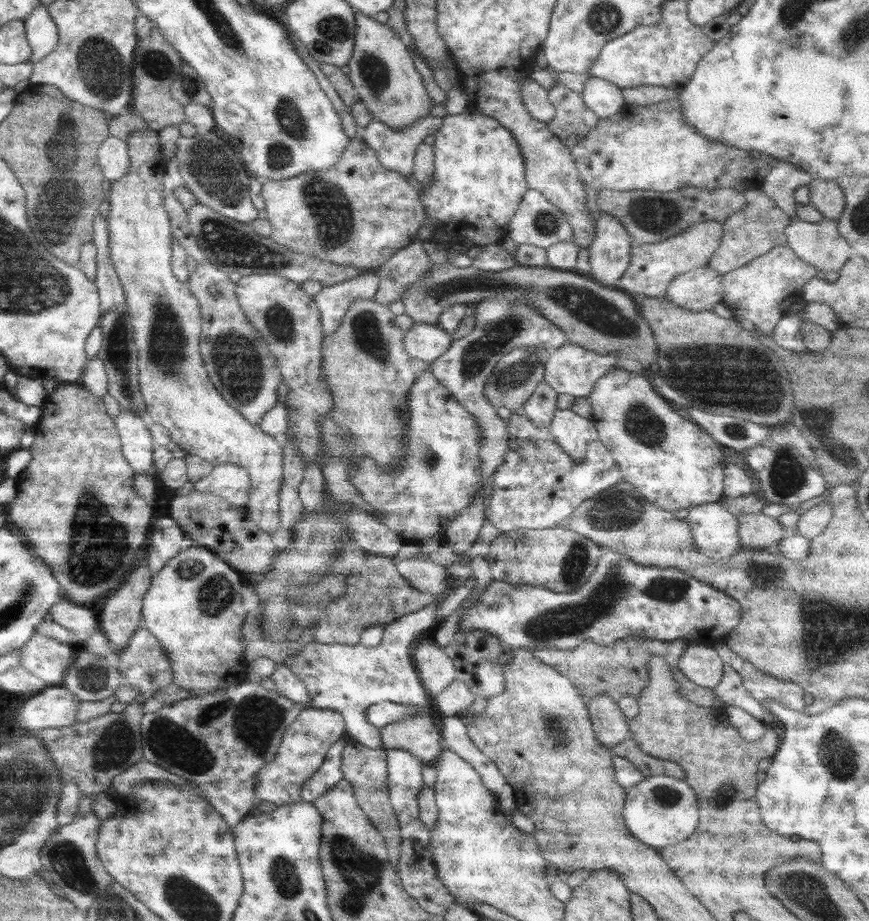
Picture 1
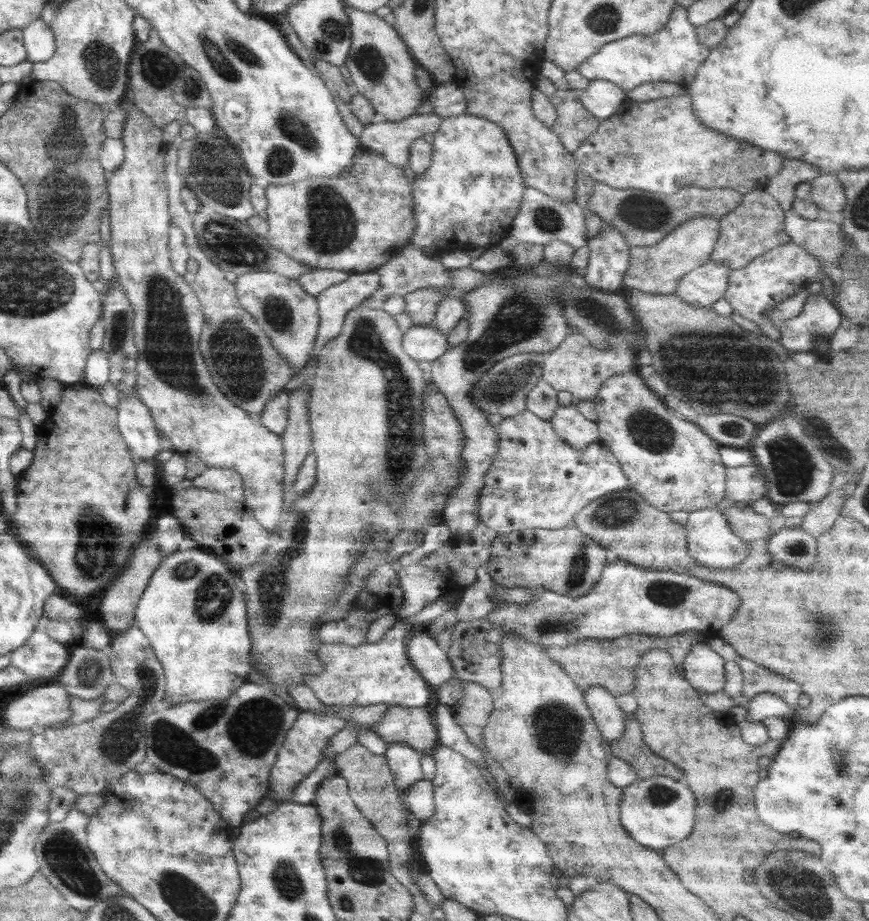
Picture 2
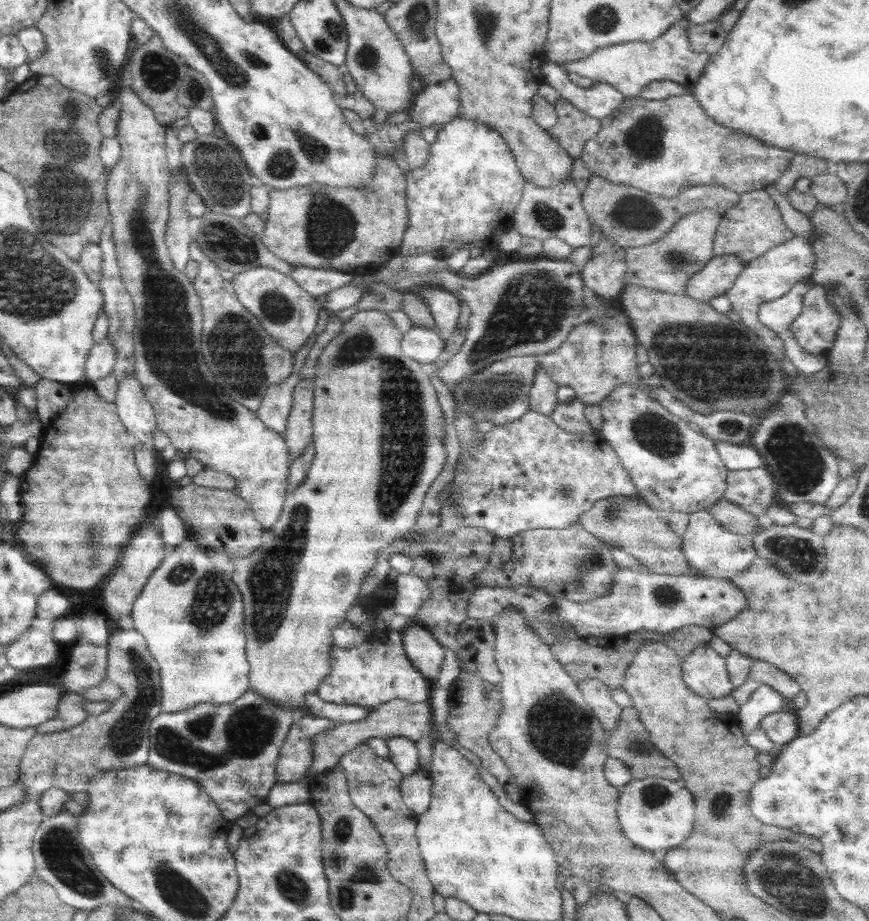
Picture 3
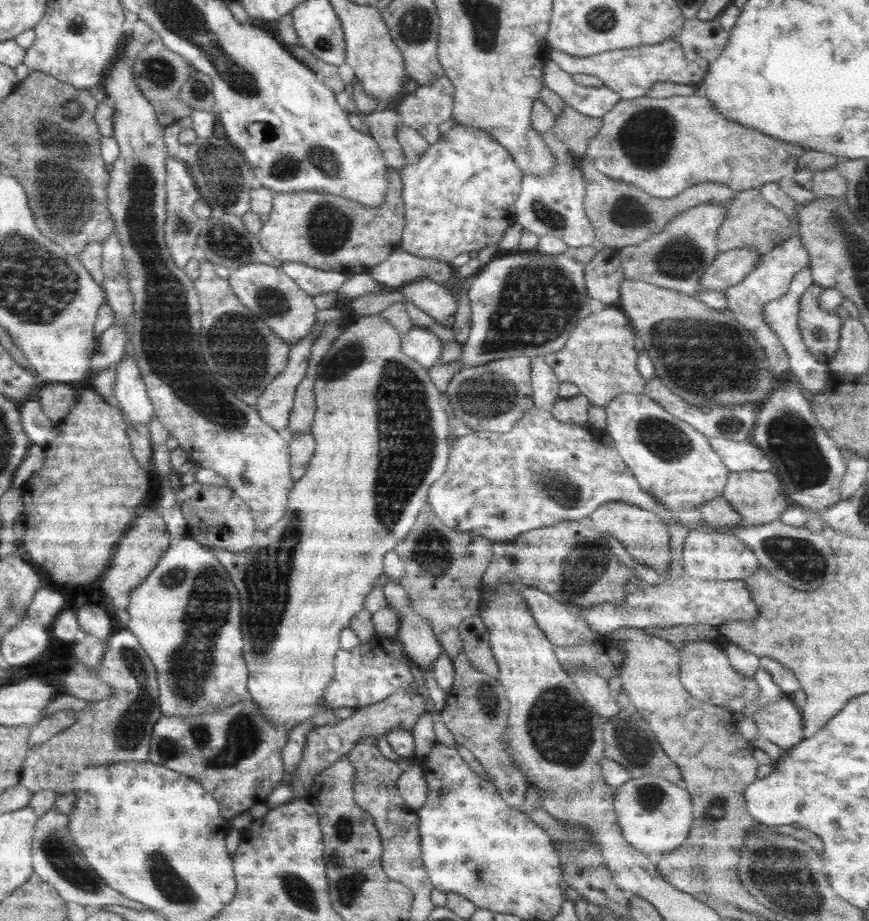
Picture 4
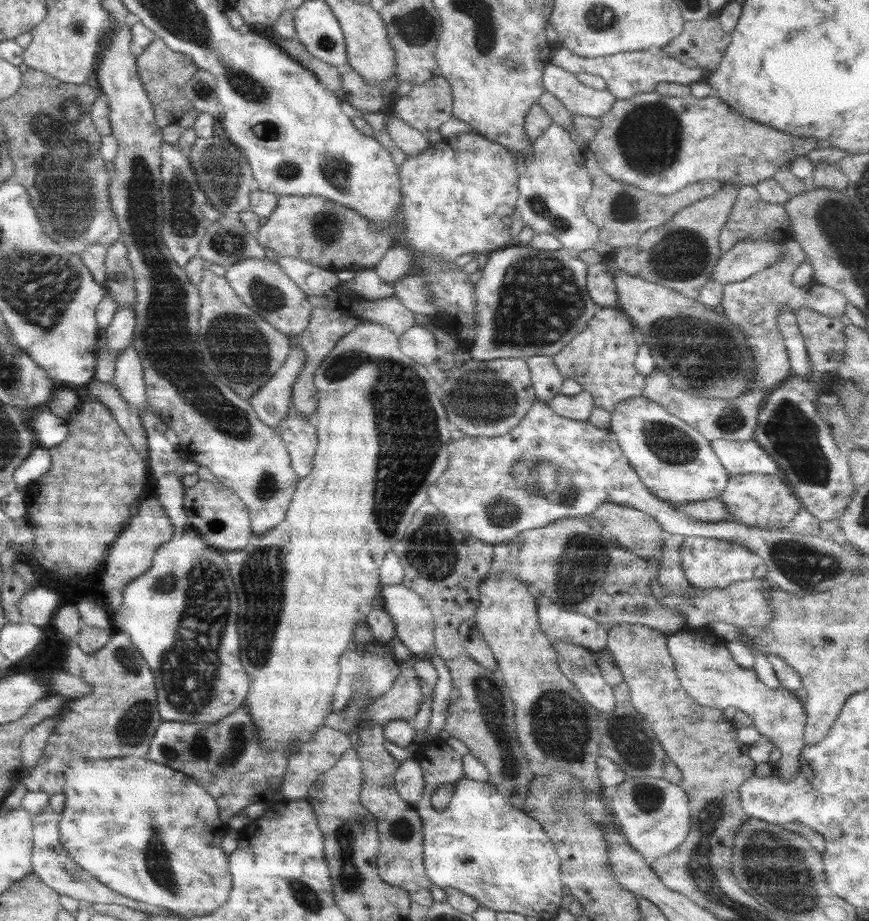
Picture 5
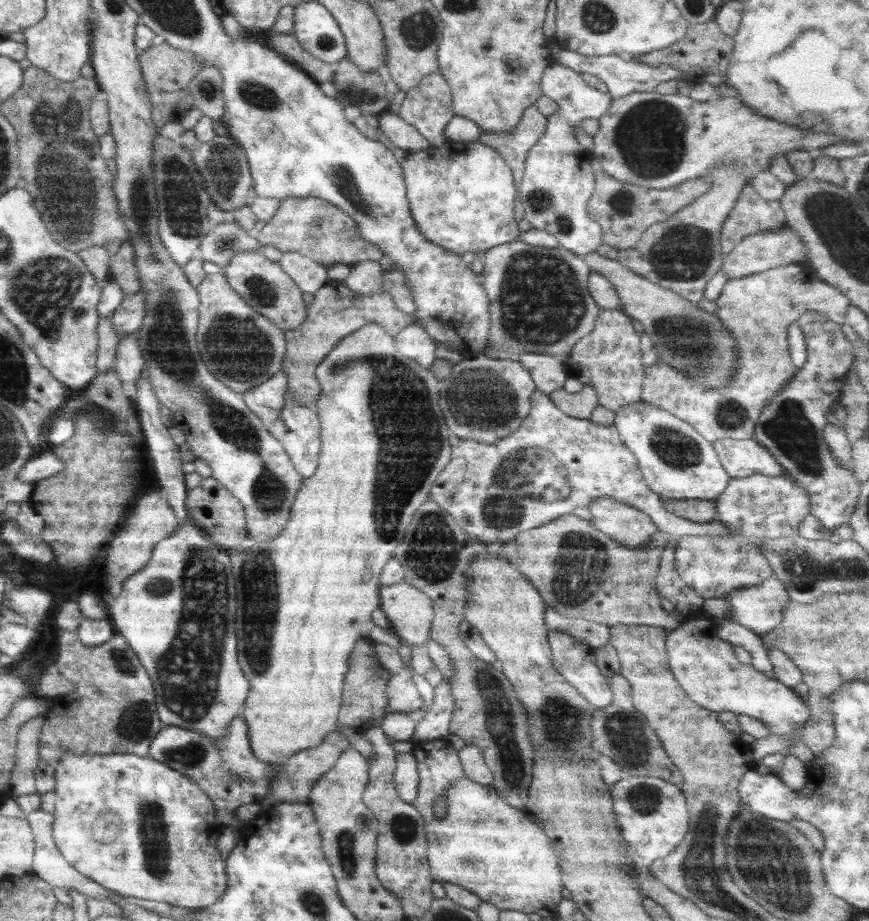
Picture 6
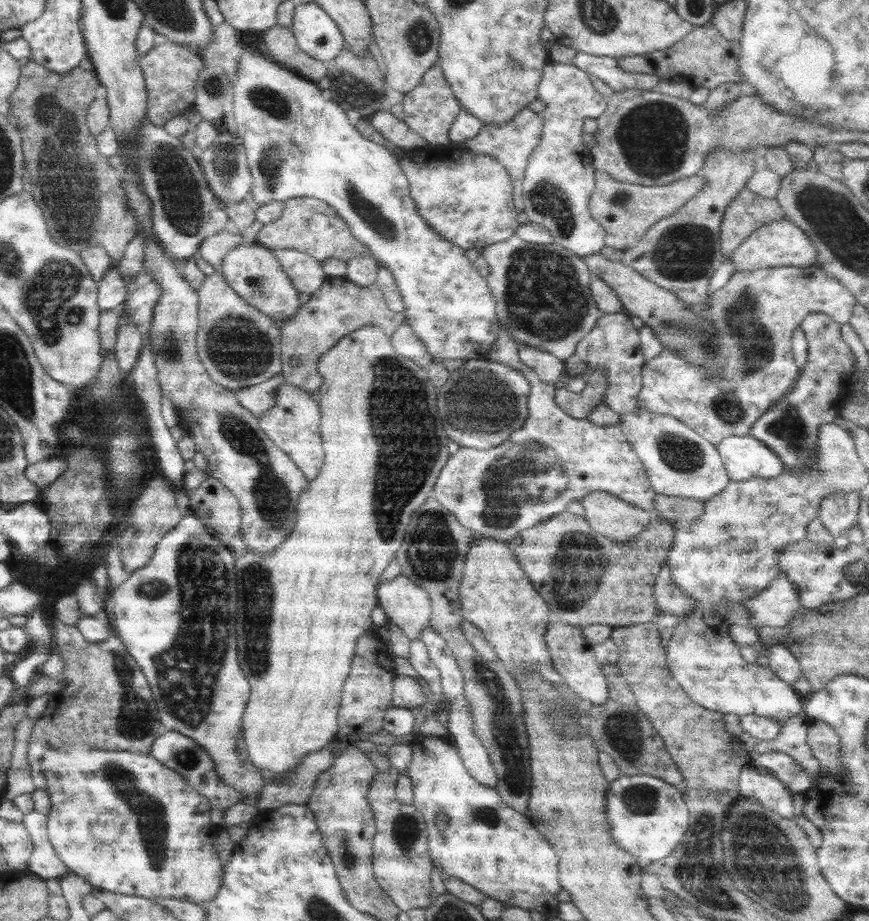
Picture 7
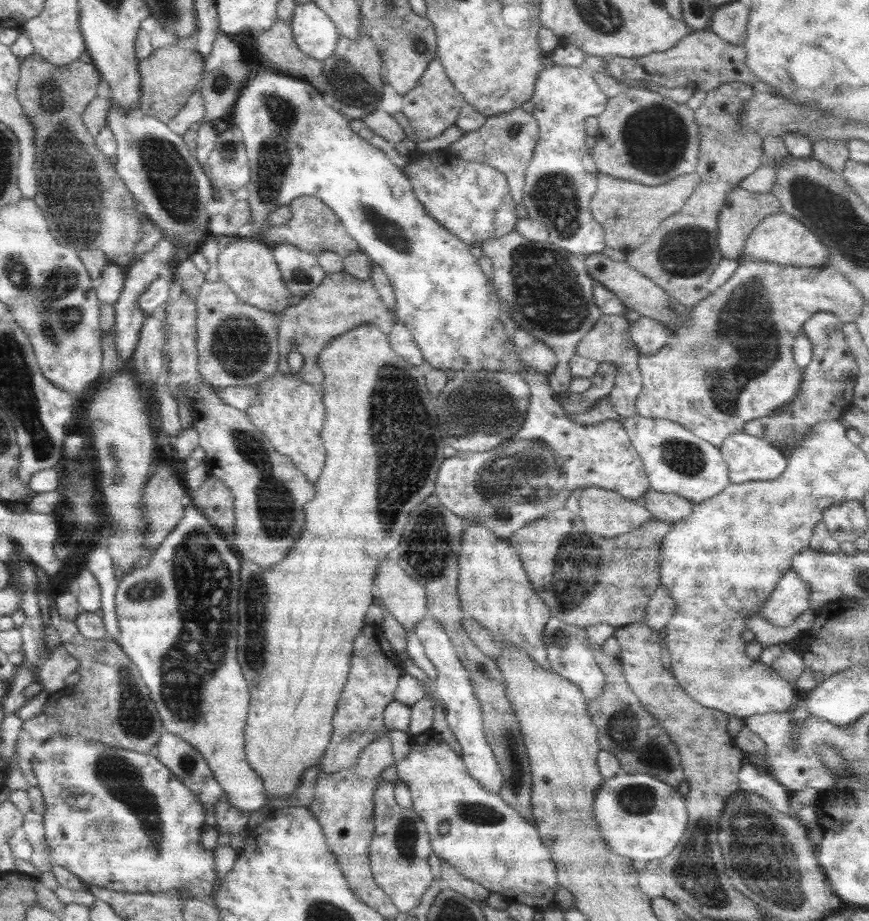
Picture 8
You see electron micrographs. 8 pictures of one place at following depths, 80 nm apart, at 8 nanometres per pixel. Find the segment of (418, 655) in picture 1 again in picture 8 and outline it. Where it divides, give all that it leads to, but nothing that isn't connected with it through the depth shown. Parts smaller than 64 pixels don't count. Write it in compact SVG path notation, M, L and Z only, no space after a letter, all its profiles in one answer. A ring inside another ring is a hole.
M392 556L386 563L382 564L375 576L375 593L380 602L392 613L392 616L407 630L414 632L413 628L420 619L428 615L428 598L424 588L418 584L406 571L400 568Z

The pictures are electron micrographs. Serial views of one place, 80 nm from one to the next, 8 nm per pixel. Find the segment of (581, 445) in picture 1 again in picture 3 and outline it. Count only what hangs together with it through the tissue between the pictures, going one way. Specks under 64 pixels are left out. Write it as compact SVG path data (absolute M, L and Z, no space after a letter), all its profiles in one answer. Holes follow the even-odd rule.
M572 399L567 403L558 403L551 419L565 431L575 435L589 435L598 432L592 428L584 417L585 404L580 399Z

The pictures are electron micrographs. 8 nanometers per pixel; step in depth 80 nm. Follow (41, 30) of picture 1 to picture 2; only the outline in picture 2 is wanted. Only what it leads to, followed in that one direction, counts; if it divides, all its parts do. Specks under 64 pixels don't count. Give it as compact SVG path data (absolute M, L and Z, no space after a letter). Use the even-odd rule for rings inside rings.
M41 19L33 20L22 29L27 62L45 62L54 55L56 42L52 29Z

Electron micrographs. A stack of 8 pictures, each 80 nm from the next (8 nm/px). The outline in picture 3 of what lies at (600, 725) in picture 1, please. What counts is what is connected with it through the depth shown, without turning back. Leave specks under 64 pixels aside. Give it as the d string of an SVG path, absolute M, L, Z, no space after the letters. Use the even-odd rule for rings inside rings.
M586 679L579 680L577 685L600 724L607 732L615 729L619 725L622 708L611 697L607 684L598 679Z

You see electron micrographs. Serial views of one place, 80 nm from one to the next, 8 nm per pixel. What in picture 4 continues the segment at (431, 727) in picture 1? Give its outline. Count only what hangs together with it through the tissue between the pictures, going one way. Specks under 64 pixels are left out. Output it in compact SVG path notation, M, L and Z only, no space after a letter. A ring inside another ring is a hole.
M400 689L393 692L387 699L379 703L356 708L352 716L333 725L315 726L306 735L303 755L293 773L285 775L287 782L296 798L305 797L307 788L313 783L314 777L325 768L331 767L341 756L348 755L354 744L364 737L384 736L388 731L398 727L405 731L413 731L414 724L425 714L426 702L420 693Z

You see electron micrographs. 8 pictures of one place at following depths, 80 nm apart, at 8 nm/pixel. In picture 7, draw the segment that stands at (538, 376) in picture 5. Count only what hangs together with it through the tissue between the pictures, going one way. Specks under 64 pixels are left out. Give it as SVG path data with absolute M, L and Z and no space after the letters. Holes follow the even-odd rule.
M519 344L520 362L531 368L546 384L555 386L555 382L565 373L565 364L550 352L536 347Z

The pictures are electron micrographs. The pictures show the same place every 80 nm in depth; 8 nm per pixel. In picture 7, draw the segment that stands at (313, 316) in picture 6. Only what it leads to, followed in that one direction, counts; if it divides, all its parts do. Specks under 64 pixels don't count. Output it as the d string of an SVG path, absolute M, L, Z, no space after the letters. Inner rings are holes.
M330 276L289 319L278 325L282 336L279 344L282 378L288 384L306 389L312 396L316 396L323 381L317 369L319 358L343 336L367 325L380 328L392 336L396 329L406 323L403 312L394 311L387 305L378 285L359 287L346 278ZM291 358L300 360L298 367L290 363Z

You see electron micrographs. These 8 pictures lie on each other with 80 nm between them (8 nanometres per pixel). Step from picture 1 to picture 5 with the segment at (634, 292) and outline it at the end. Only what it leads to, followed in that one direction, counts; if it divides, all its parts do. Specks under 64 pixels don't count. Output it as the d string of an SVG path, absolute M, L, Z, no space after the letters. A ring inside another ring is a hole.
M723 184L720 192L681 208L666 223L644 232L635 245L615 249L613 264L632 276L697 299L721 257L720 231L732 212L737 190L733 184Z

